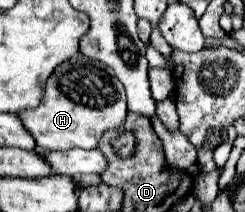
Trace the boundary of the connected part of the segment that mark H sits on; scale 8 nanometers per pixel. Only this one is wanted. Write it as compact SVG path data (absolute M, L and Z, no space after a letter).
M82 54L62 62L46 80L40 106L16 112L24 128L34 136L38 150L96 148L104 130L120 128L126 118L126 94L114 70Z

